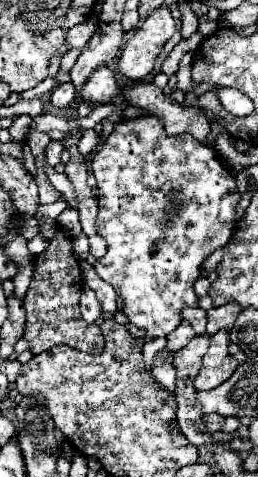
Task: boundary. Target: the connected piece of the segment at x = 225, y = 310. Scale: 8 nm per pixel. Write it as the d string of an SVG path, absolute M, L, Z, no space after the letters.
M228 302L224 306L216 306L216 308L210 308L206 314L208 314L208 324L206 324L206 334L212 336L216 334L218 330L224 330L224 328L232 328L238 312L242 308L238 306L238 302Z

